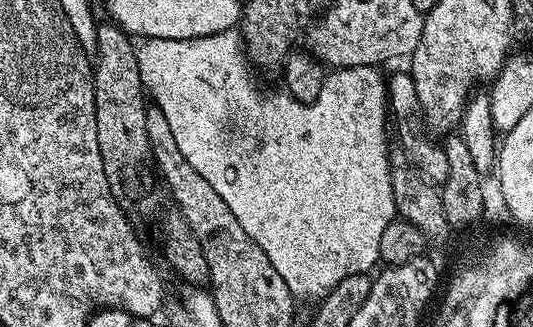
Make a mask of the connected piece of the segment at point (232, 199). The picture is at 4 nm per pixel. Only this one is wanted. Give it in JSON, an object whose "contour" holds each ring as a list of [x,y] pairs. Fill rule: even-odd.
{"contour":[[[231,28],[224,33],[194,39],[149,37],[137,48],[136,58],[147,96],[159,107],[162,115],[166,115],[166,123],[170,123],[170,132],[183,157],[198,175],[202,175],[202,179],[206,179],[206,183],[210,183],[210,187],[214,187],[214,191],[218,191],[218,195],[222,195],[234,219],[242,223],[242,231],[266,251],[266,259],[270,259],[274,271],[286,279],[286,287],[290,287],[293,298],[325,297],[334,286],[342,283],[342,279],[346,279],[346,275],[368,273],[377,268],[382,231],[397,216],[392,166],[388,164],[390,89],[379,68],[363,65],[357,69],[329,72],[322,91],[318,91],[318,99],[280,101],[280,105],[272,105],[272,109],[276,109],[276,117],[272,117],[276,129],[252,129],[252,133],[244,129],[248,145],[260,141],[260,149],[256,149],[256,165],[224,169],[224,153],[231,149],[232,137],[228,105],[232,105],[232,118],[240,117],[240,89],[252,89],[254,80],[239,32]],[[280,121],[288,121],[288,125],[280,129]]]}

